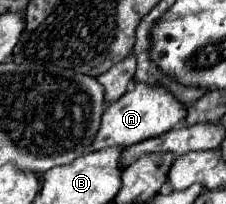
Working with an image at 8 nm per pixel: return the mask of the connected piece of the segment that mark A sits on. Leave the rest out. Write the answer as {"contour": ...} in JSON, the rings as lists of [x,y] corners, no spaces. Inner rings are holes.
{"contour":[[[133,84],[133,90],[127,90],[117,102],[113,102],[105,112],[101,126],[93,138],[93,150],[103,150],[111,146],[133,146],[137,142],[143,142],[147,138],[155,138],[163,134],[165,130],[175,128],[183,120],[183,110],[187,110],[183,104],[179,104],[167,90],[147,84]]]}

